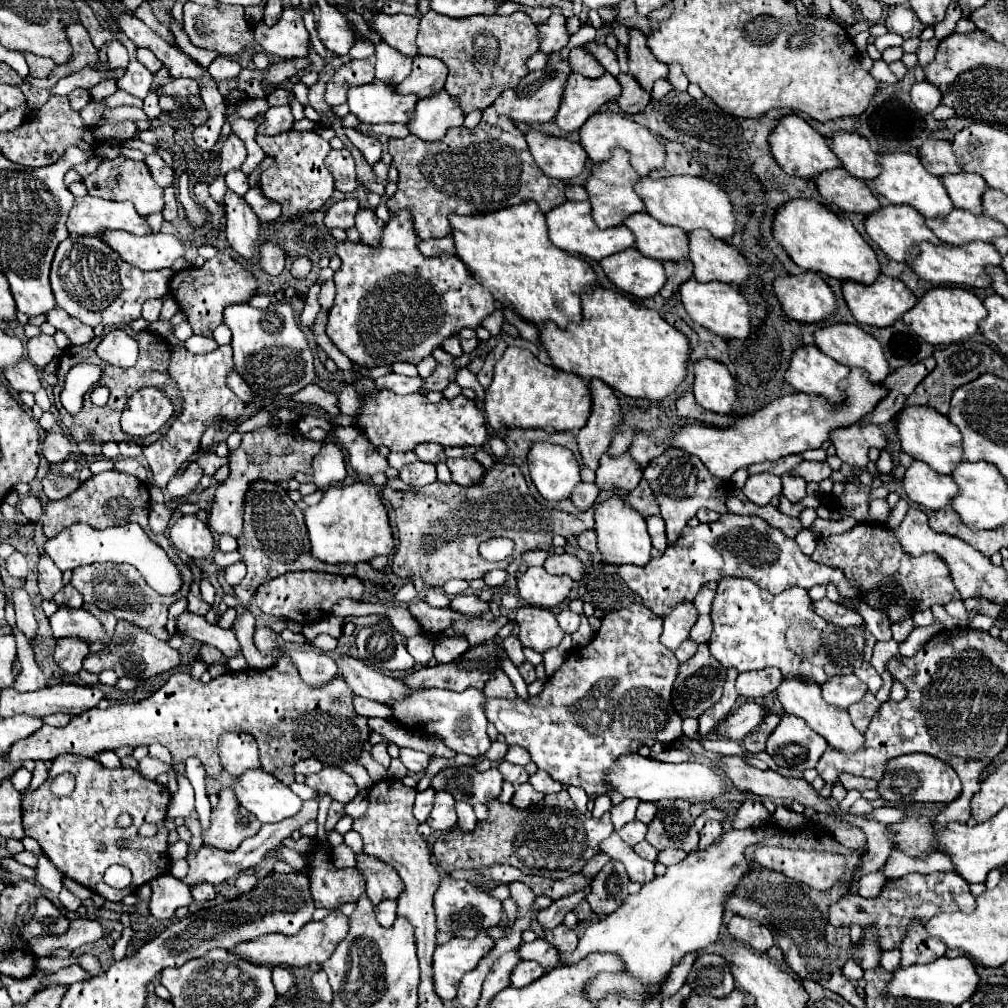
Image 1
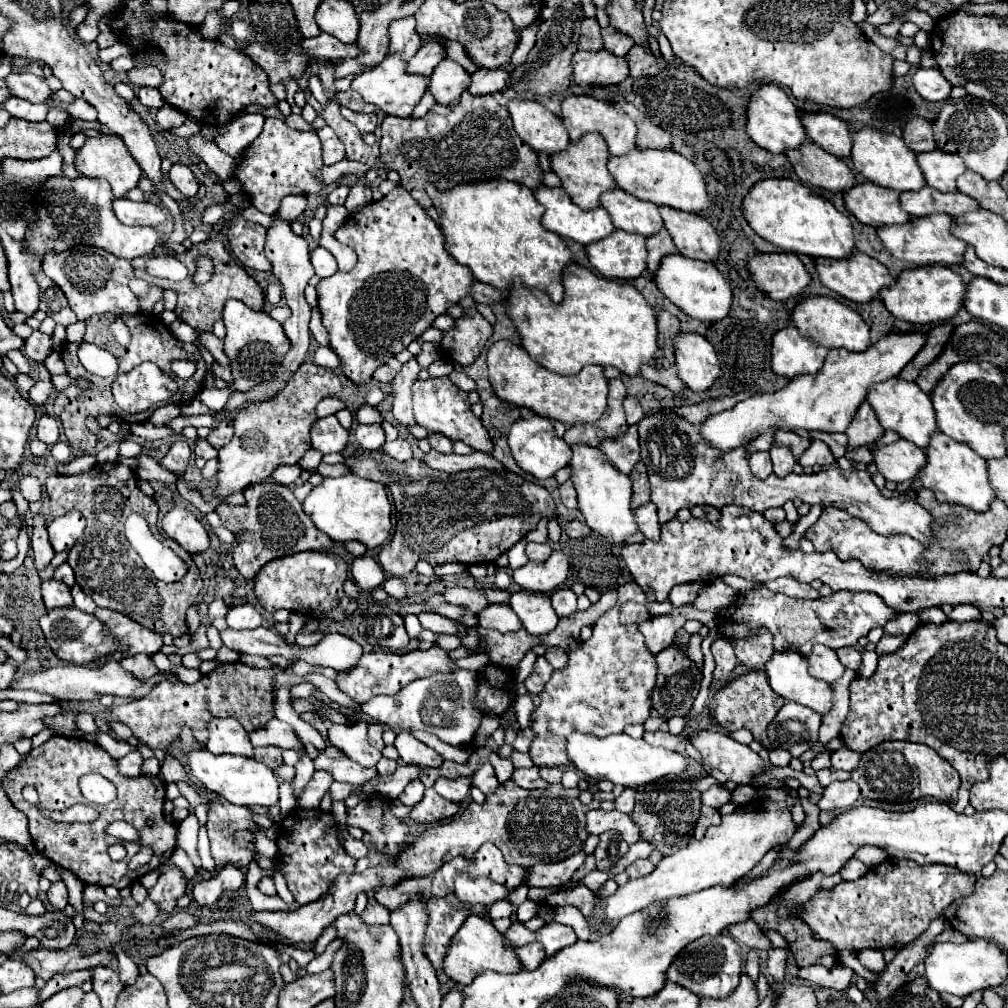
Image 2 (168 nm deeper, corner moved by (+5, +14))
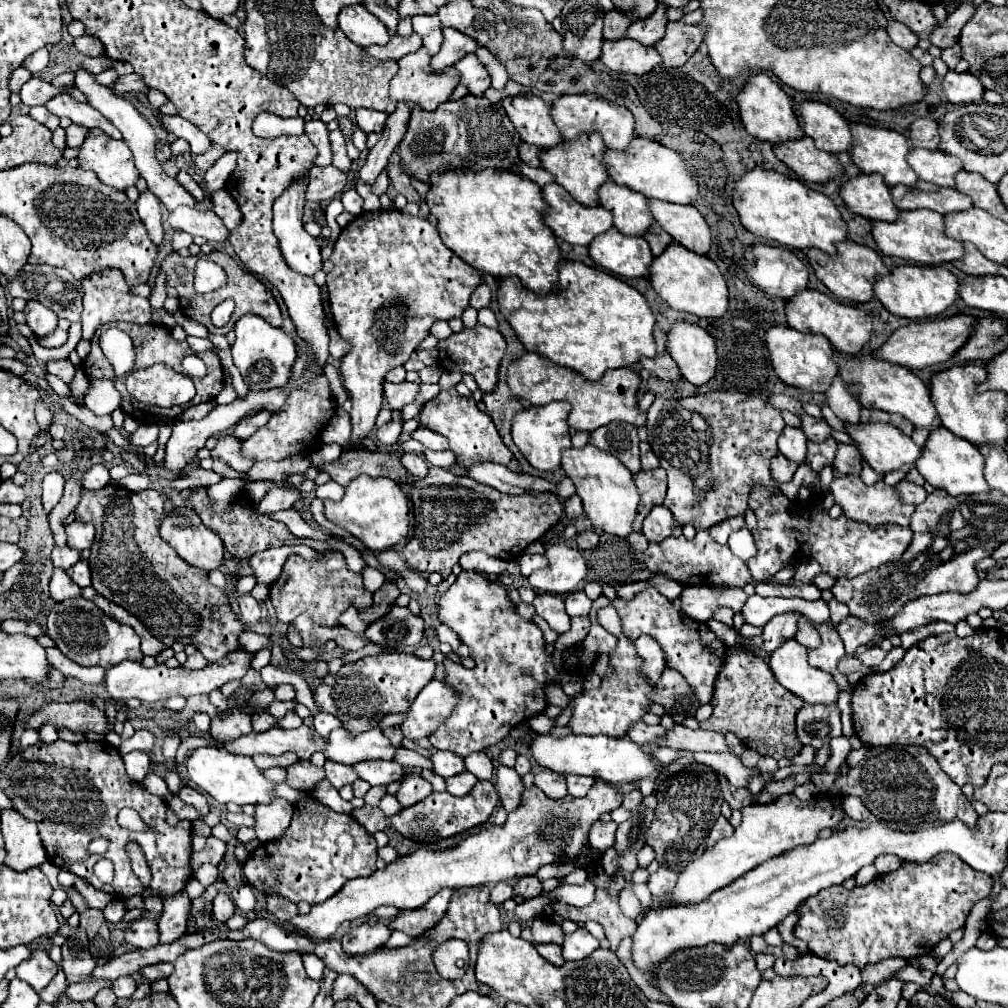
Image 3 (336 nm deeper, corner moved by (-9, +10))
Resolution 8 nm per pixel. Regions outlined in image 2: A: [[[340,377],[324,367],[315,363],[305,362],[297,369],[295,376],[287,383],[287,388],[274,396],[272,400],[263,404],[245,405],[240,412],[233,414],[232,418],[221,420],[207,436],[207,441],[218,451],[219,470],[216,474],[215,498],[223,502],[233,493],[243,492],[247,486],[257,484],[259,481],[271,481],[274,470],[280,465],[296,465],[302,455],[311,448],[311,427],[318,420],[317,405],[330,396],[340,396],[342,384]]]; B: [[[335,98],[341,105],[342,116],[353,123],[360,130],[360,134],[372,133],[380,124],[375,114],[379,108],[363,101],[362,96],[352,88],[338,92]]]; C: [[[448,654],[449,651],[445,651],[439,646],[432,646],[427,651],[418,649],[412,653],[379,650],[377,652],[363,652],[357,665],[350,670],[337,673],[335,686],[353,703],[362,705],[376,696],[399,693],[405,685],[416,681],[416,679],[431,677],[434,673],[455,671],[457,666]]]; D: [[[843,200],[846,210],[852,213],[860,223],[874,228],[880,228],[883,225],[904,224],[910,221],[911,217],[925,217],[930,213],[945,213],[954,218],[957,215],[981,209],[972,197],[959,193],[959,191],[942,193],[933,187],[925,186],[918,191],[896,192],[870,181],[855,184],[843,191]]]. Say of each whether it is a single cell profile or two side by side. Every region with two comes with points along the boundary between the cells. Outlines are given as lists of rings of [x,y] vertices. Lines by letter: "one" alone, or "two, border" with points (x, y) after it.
A: two, border (232, 418), (233, 435), (231, 439), (216, 449)
B: two, border (341, 106), (347, 106), (359, 112), (374, 113)
C: one
D: two, border (899, 192), (899, 205), (911, 216)

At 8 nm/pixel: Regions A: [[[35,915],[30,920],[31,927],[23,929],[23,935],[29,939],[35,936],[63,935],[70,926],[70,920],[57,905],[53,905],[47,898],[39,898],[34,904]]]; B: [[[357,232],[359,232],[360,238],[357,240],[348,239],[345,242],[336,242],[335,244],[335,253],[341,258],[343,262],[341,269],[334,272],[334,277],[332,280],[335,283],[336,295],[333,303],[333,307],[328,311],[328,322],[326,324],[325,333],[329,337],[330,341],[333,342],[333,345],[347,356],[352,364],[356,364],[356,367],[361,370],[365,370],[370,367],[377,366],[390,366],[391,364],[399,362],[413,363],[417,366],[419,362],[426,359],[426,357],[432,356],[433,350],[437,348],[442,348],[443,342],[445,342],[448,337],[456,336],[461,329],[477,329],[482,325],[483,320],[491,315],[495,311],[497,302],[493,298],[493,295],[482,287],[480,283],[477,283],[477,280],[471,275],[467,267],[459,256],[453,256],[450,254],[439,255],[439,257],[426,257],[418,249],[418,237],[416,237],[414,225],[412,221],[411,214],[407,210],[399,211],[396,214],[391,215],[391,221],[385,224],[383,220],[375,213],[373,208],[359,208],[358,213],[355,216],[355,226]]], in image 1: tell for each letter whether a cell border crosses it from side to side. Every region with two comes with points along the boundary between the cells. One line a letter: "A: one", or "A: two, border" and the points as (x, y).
A: one
B: two, border (385, 224), (379, 248), (374, 249), (359, 240)

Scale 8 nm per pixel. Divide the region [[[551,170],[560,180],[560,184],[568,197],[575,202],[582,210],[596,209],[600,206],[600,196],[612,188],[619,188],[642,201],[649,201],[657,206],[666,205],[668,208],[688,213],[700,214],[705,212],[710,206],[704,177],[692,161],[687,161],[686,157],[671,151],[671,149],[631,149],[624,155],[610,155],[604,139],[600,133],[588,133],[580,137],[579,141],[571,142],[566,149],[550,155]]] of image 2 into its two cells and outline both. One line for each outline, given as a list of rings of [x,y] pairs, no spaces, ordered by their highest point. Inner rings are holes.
[[[588,133],[579,141],[571,142],[566,149],[550,155],[551,170],[560,180],[560,184],[568,197],[582,210],[596,209],[600,206],[600,196],[606,191],[617,188],[607,164],[610,158],[607,145],[600,133]]]
[[[631,149],[624,155],[610,155],[607,169],[617,188],[642,201],[688,213],[700,214],[710,206],[704,177],[692,161],[671,149]]]

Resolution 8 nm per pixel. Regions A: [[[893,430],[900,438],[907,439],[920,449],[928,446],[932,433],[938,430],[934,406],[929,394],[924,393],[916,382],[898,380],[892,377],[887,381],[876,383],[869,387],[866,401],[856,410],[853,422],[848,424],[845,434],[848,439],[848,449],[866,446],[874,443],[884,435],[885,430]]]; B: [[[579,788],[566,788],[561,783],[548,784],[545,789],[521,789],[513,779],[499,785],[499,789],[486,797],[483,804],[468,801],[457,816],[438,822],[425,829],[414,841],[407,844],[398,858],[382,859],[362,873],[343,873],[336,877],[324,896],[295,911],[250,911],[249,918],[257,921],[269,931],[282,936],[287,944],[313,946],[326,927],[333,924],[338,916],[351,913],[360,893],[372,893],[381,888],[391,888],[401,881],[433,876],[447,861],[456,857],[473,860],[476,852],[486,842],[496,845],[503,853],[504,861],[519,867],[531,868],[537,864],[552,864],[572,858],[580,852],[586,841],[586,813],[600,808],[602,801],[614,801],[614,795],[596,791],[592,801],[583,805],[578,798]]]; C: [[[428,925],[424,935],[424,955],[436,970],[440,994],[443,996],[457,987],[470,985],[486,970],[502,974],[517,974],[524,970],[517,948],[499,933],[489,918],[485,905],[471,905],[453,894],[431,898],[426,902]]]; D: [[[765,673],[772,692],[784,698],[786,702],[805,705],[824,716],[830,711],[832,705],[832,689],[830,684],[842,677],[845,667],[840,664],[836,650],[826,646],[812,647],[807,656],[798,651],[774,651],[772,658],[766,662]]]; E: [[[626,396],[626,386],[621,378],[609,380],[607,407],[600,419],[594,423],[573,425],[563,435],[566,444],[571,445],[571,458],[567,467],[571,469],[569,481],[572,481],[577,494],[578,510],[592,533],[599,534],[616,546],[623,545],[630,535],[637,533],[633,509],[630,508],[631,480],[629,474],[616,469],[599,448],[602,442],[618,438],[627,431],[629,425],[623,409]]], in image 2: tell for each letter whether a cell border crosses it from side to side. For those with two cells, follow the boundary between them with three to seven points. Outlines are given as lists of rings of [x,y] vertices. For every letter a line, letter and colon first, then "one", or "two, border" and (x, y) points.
A: two, border (866, 400), (875, 413), (877, 420), (885, 429)
B: one
C: two, border (486, 915), (469, 916), (457, 929), (448, 945), (442, 968), (458, 986)
D: two, border (806, 656), (807, 670), (816, 678), (829, 684)
E: two, border (571, 446), (576, 443), (582, 443), (598, 448)

